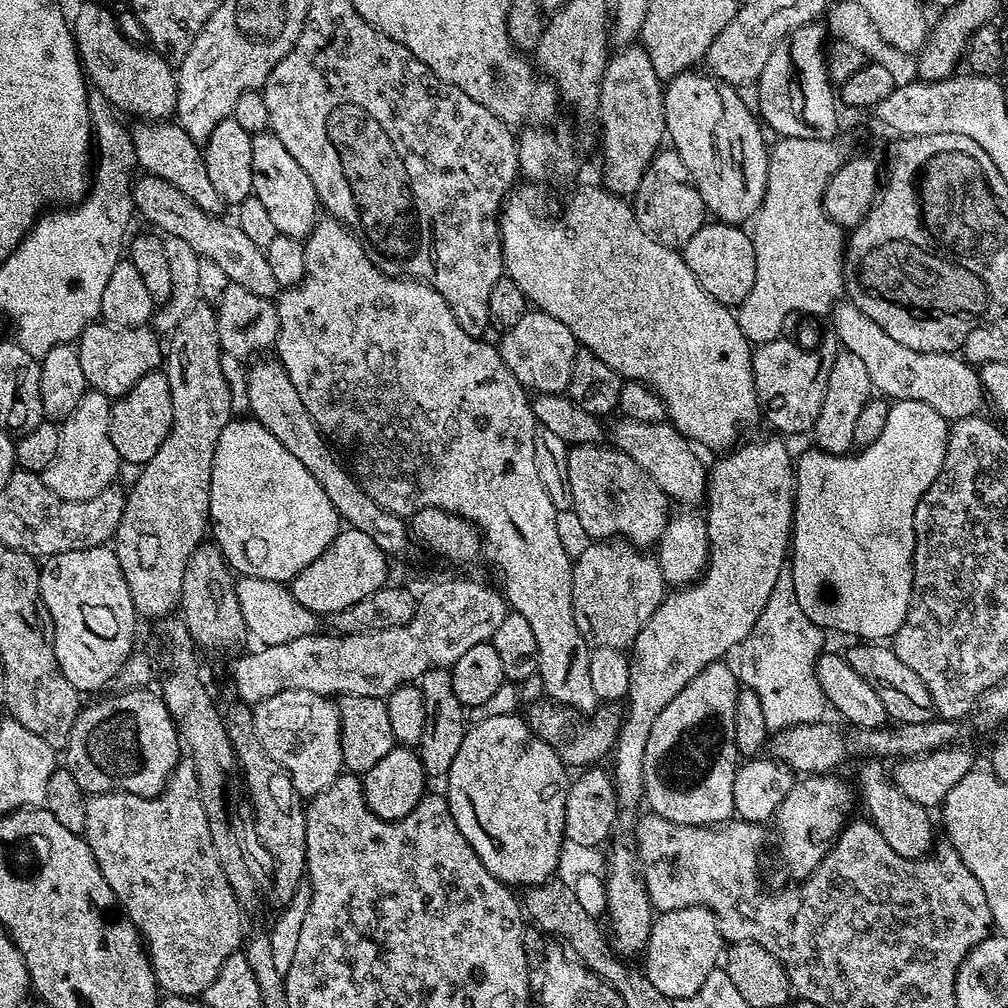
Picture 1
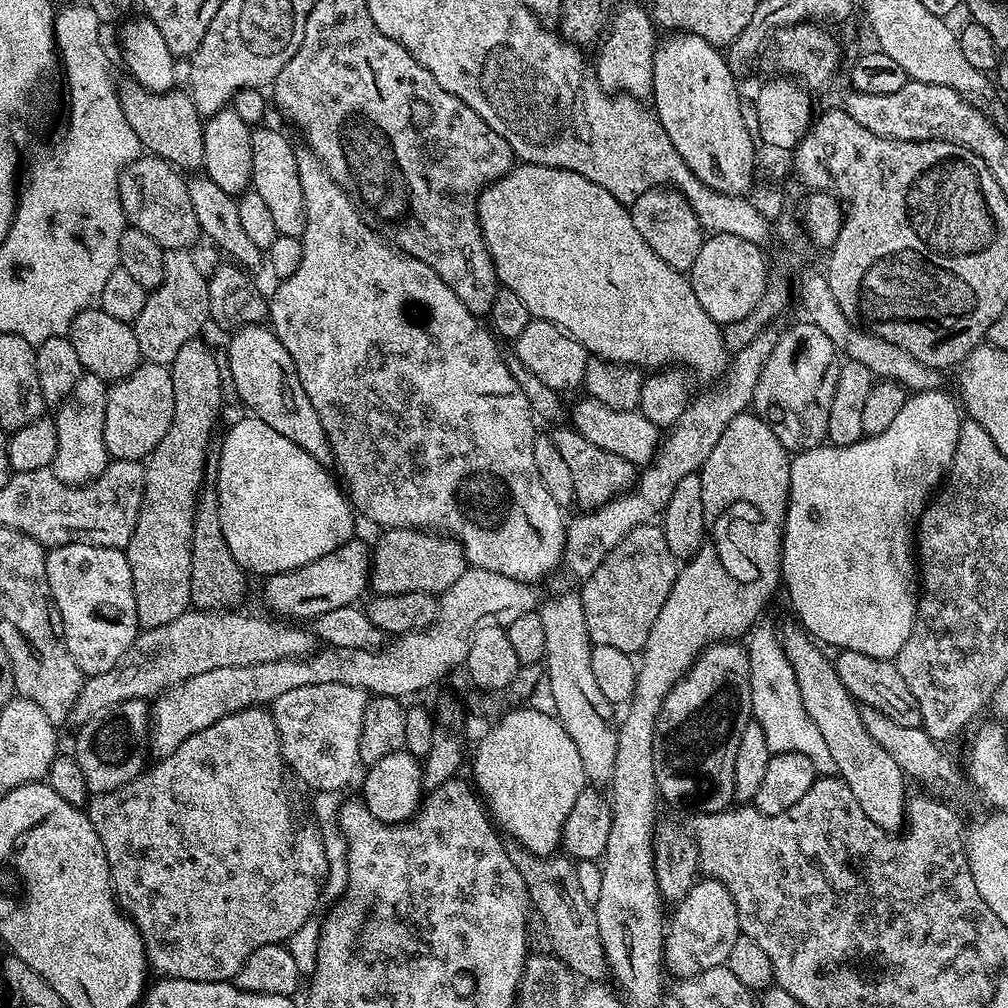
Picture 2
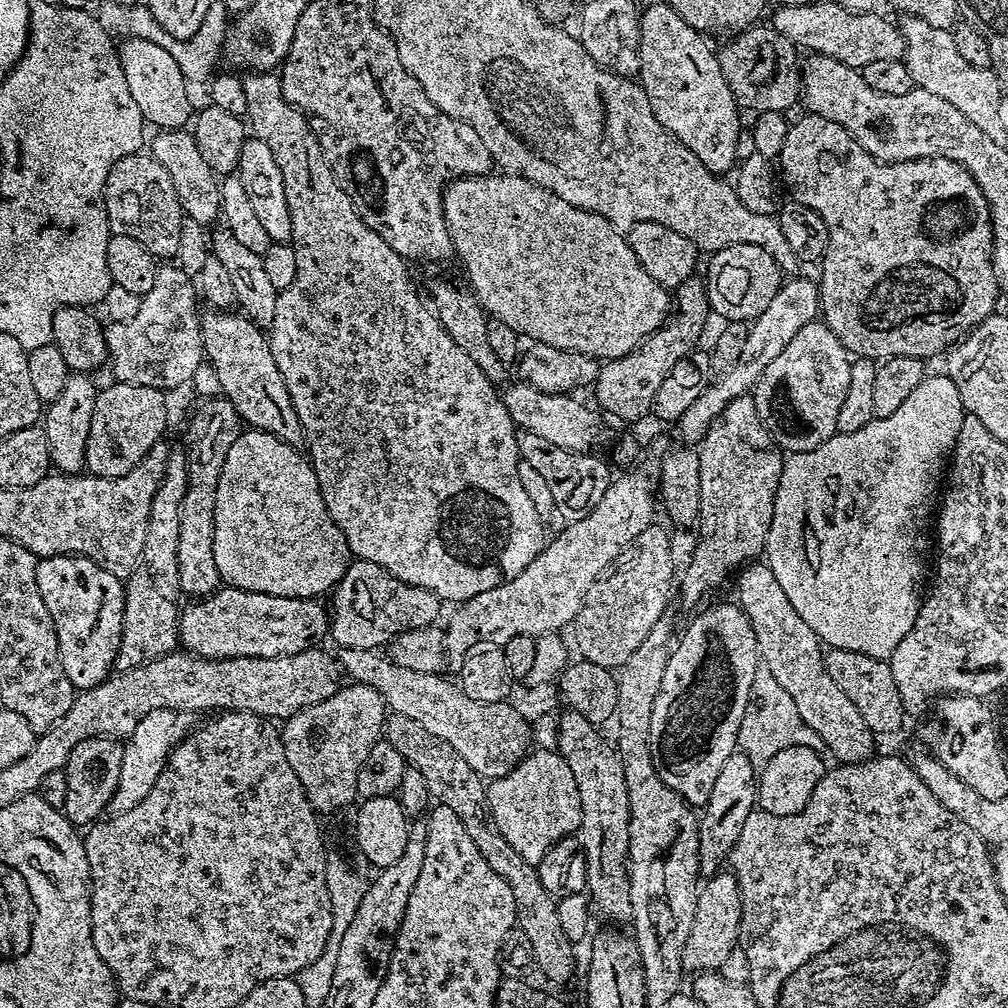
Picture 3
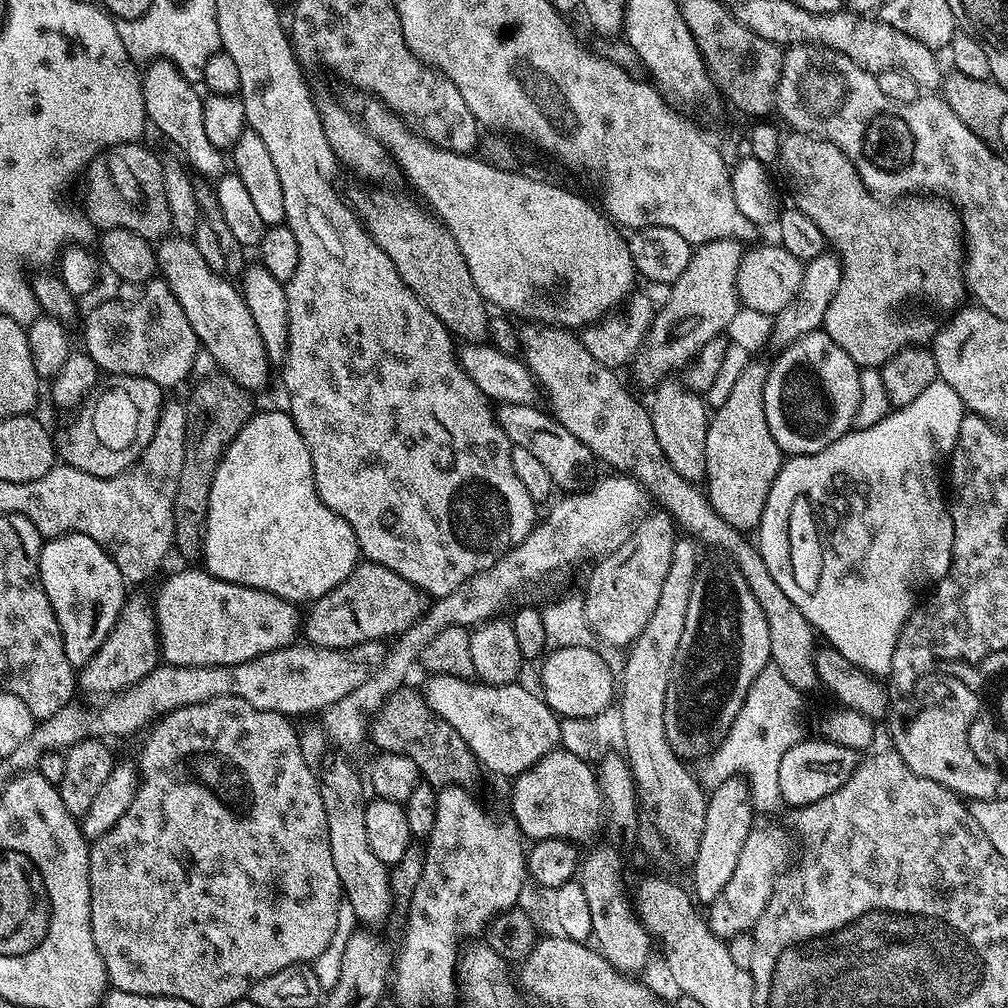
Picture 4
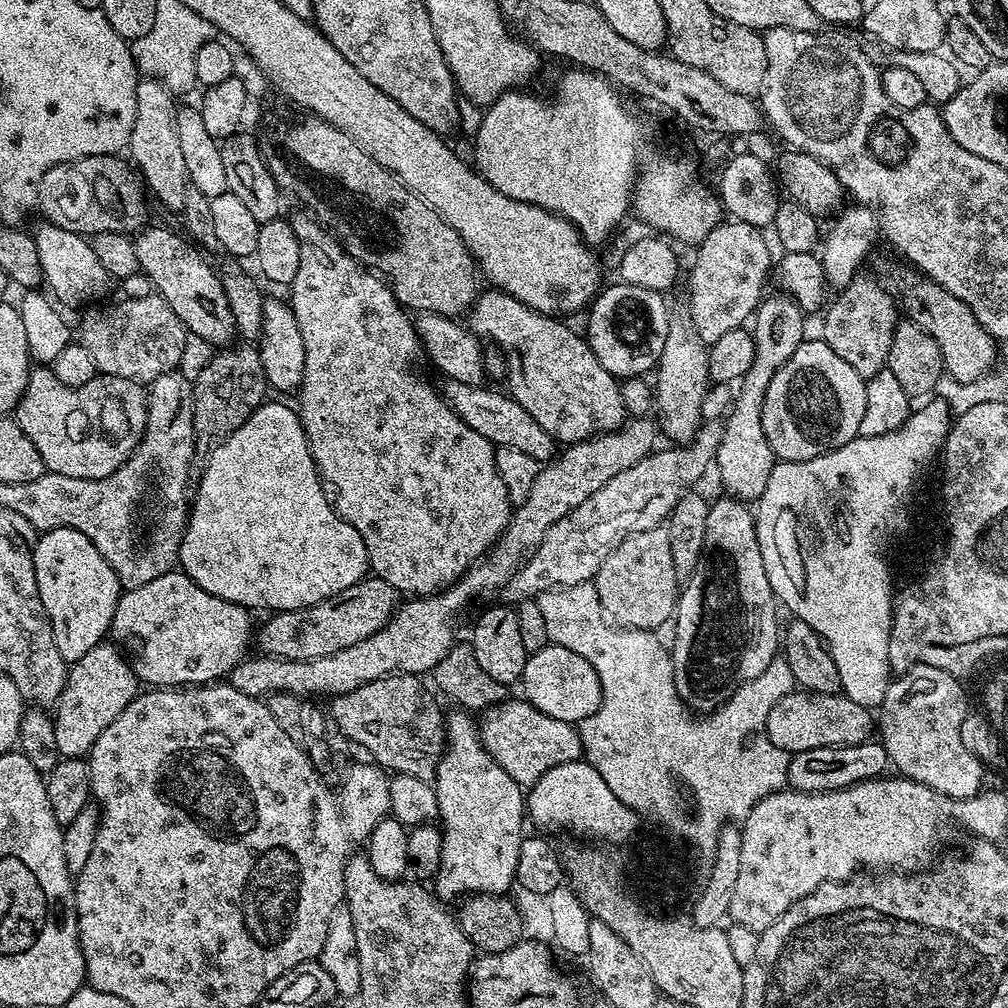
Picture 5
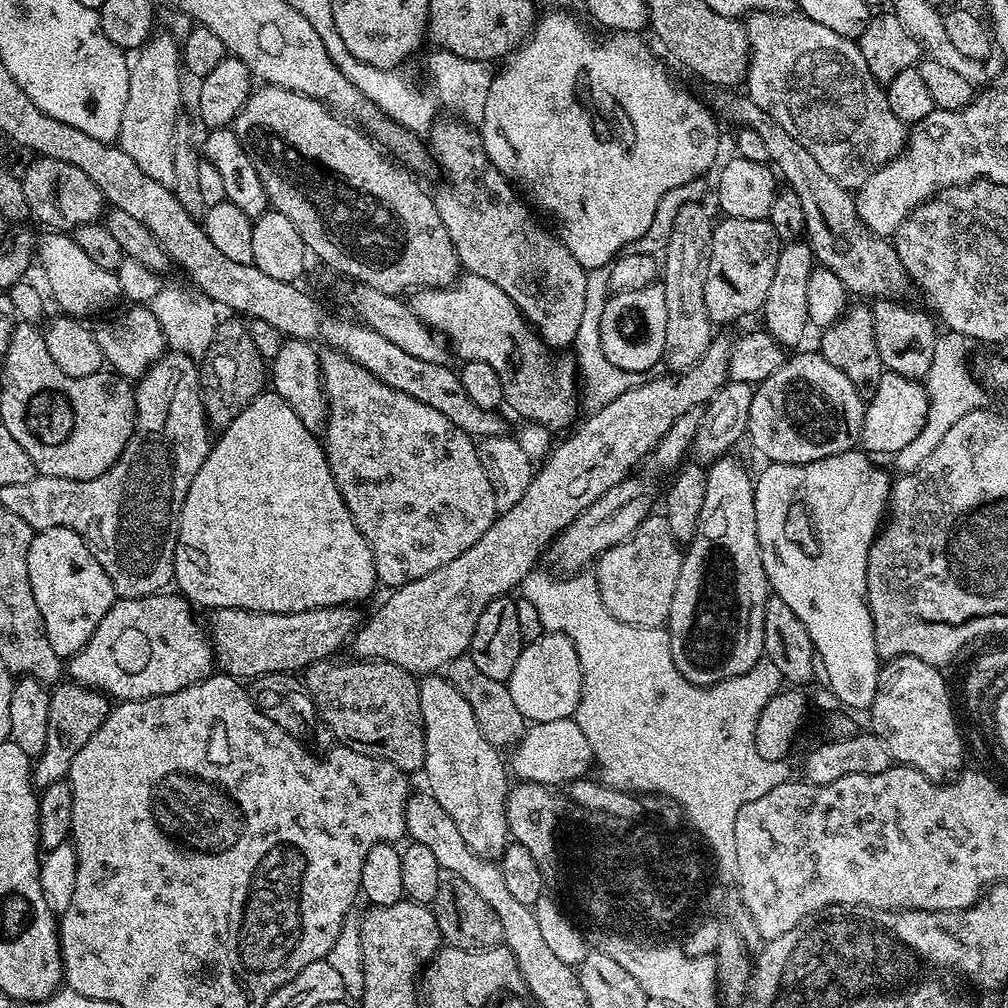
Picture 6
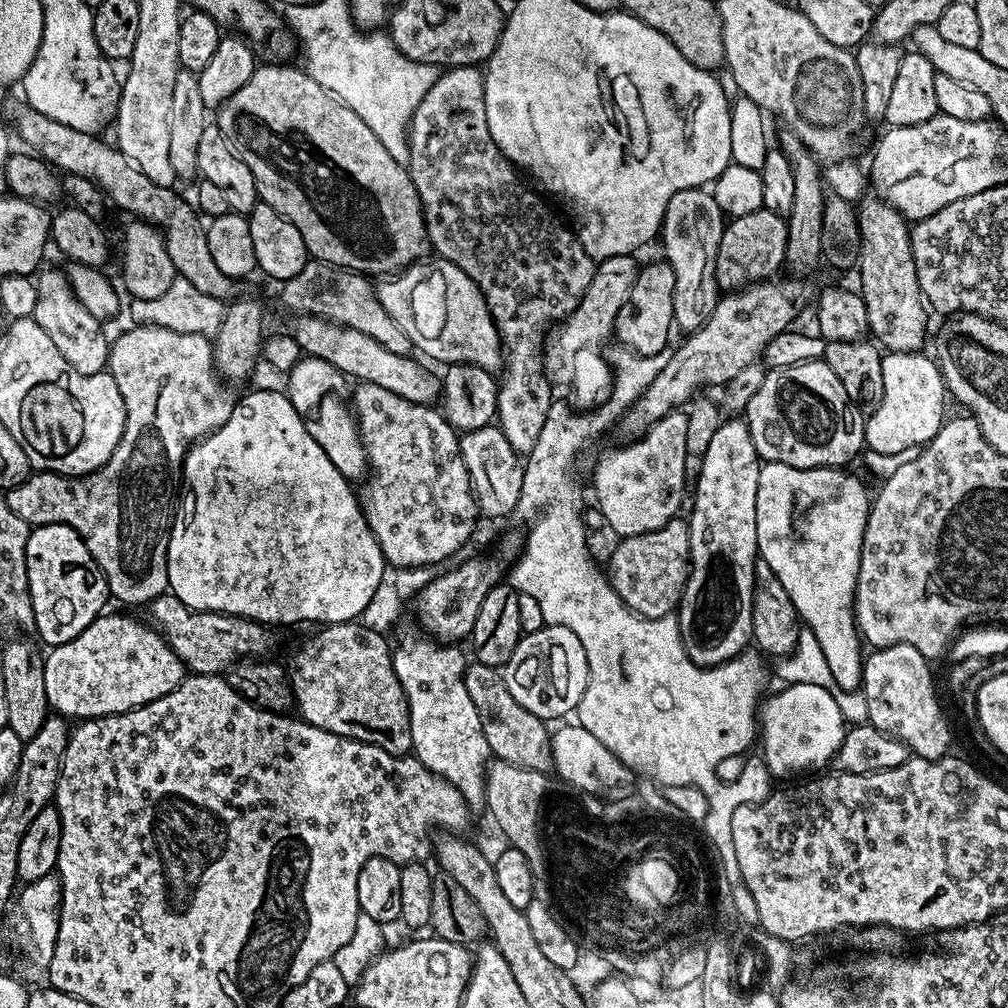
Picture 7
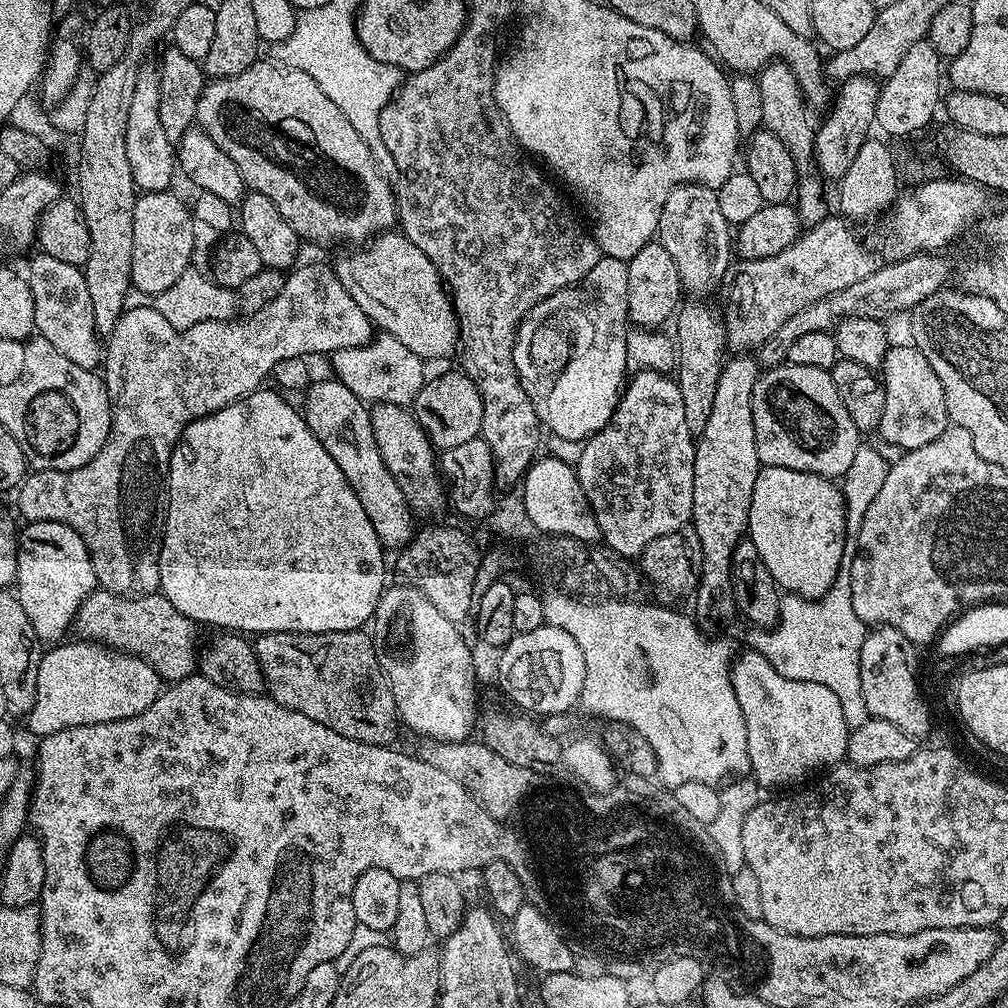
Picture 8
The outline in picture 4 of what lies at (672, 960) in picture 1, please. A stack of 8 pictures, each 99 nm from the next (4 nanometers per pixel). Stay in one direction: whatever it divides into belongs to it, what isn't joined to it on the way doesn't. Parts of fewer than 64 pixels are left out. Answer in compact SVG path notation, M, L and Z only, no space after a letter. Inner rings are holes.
M753 827L742 846L742 854L738 854L738 866L734 866L730 882L726 882L722 894L718 894L718 898L707 905L707 924L714 935L731 938L755 928L762 910L766 910L768 899L772 897L774 881L778 876L776 868L783 869L789 863L787 844L788 840L782 829Z

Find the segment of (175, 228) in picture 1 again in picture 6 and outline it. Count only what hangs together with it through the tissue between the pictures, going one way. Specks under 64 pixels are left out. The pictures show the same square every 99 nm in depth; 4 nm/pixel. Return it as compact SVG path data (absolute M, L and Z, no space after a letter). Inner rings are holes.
M49 156L33 159L33 164L22 172L22 190L26 194L29 213L37 216L48 230L74 230L83 224L95 224L106 211L102 190L90 182L78 166L58 162Z

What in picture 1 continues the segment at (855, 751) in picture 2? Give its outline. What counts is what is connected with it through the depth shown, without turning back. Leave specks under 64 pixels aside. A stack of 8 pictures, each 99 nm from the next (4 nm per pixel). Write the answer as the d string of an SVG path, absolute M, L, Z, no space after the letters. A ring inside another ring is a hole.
M868 758L863 761L860 768L860 788L864 791L864 804L868 807L867 815L870 817L877 830L886 838L890 850L894 854L902 854L907 860L919 860L931 853L932 820L929 809L923 808L918 802L906 798L902 790L896 785L895 779L883 768L885 765L879 759Z

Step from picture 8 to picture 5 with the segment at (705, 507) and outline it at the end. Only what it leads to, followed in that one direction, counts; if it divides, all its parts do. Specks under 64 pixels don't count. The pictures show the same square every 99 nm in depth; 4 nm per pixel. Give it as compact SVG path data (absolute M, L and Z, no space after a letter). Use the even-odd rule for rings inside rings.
M723 498L724 500L712 500L708 506L708 517L706 518L706 542L702 546L702 554L698 558L698 566L694 566L694 574L679 589L678 599L674 609L674 621L676 620L676 637L670 643L670 655L672 658L672 681L676 692L680 695L680 701L684 703L693 713L707 714L722 707L728 699L746 682L758 678L766 666L770 666L772 660L778 656L778 628L776 632L776 608L774 593L770 582L766 578L766 566L762 562L762 550L756 537L756 518L753 509L743 500L735 498Z

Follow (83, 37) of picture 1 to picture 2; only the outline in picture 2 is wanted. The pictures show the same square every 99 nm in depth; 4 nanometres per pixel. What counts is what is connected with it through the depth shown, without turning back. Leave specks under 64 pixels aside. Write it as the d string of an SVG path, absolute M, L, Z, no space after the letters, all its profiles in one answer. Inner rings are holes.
M129 82L125 88L123 85L119 89L122 110L126 114L130 126L134 126L134 134L138 134L141 145L151 155L168 161L180 170L185 170L184 168L196 168L192 170L200 170L204 167L204 125L202 118L194 106L191 95L184 90L181 90L181 92L176 91L151 92L149 88L144 88L135 82Z

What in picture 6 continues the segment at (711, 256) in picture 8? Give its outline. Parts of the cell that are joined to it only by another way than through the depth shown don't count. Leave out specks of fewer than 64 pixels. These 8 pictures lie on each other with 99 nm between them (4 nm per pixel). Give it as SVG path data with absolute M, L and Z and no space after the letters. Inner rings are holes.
M694 202L680 208L674 218L667 246L662 252L660 282L666 299L666 346L663 361L674 372L695 365L709 348L709 342L714 339L714 325L706 310L705 284L715 225L704 206L703 203Z

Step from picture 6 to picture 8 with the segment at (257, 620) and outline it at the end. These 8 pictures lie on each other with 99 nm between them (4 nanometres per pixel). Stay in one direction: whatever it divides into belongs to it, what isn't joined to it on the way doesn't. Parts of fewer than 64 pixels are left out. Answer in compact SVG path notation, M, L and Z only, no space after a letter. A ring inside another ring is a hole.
M97 590L88 595L86 602L82 602L82 606L76 615L74 628L75 631L80 631L77 633L85 640L102 644L105 648L117 652L127 652L129 656L142 658L152 667L153 672L160 675L161 681L184 680L197 671L198 643L196 644L196 631L198 631L198 625L195 620L186 618L186 614L174 610L172 603L163 594L119 596L107 590Z

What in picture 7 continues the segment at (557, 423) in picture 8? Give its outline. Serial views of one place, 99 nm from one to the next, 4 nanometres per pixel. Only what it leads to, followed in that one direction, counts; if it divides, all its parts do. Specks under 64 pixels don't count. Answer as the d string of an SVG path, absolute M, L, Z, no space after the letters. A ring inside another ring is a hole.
M631 255L599 261L594 278L590 278L590 286L586 286L586 294L582 294L580 304L555 329L557 338L565 340L572 347L572 361L568 368L572 371L571 403L577 409L591 410L603 404L611 393L614 369L609 366L604 351L609 343L608 336L610 340L610 333L615 329L618 310L622 310L630 290L634 290L634 282L640 277L641 265L636 264L636 259L635 255Z

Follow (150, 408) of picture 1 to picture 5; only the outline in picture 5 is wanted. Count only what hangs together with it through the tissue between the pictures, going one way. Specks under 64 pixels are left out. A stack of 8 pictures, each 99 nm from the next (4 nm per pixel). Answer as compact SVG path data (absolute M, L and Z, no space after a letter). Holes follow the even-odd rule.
M40 366L33 367L28 374L28 385L22 394L19 404L16 405L14 419L22 426L22 430L26 430L26 436L30 438L30 442L34 442L34 446L38 446L38 452L42 454L42 462L45 469L49 472L57 472L58 474L66 474L66 478L82 478L83 480L101 480L110 474L114 474L114 470L118 470L130 458L130 454L140 445L140 439L144 436L144 431L148 425L148 393L145 385L139 380L130 377L116 377L97 374L94 378L90 378L84 384L70 385L57 384L49 382L44 388L44 372L45 369Z

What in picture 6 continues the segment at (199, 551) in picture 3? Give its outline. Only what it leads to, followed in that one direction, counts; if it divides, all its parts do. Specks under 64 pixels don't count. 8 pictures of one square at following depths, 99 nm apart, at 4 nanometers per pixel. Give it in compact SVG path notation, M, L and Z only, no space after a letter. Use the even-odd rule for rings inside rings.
M240 318L232 319L236 320L221 319L217 323L214 342L210 342L210 346L204 351L204 355L198 364L200 369L200 397L204 403L204 416L209 425L216 430L228 428L230 422L234 422L234 418L238 418L238 414L242 414L242 410L246 410L246 406L250 406L250 402L254 402L254 398L266 388L265 358L262 354L258 354L258 346L254 346L254 338L250 338L247 323Z

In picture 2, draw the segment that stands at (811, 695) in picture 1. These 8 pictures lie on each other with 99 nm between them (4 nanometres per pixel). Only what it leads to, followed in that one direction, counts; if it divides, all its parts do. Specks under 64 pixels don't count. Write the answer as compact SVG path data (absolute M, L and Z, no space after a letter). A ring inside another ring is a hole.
M759 628L747 637L749 640L746 643L750 662L750 716L758 722L758 726L762 726L769 753L801 752L810 758L820 776L837 775L834 757L826 747L826 741L822 739L818 726L814 726L814 718L806 714L806 706L802 706L802 694L798 694L798 678L794 678L794 670L784 653L781 637L777 633L775 636L768 628Z

